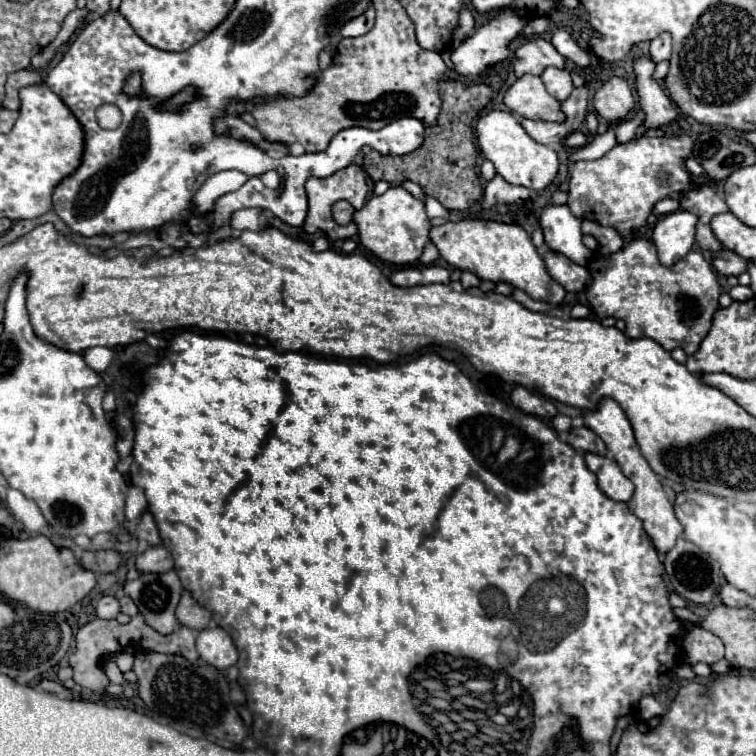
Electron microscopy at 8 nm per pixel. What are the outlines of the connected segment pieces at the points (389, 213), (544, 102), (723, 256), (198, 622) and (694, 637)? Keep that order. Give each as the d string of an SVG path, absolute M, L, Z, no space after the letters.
M403 185L389 187L383 195L371 197L363 205L363 209L355 211L353 221L359 227L361 245L373 251L379 259L395 265L413 265L429 243L431 221L425 213L425 205L421 199L413 197Z
M523 75L517 79L505 93L503 103L509 111L525 119L545 119L545 121L563 121L559 101L551 97L537 75Z
M719 249L719 251L715 251L713 257L711 257L711 265L715 267L715 271L717 271L719 275L725 275L725 277L729 277L729 275L739 277L741 273L747 271L749 263L751 263L751 261L739 257L737 253L731 253L731 251L727 251L727 249Z
M183 591L183 595L181 595L179 607L177 607L177 619L181 625L185 625L193 631L203 631L211 625L211 613L207 609L203 609L187 591Z
M693 627L685 633L681 655L689 665L695 665L699 661L713 665L723 659L723 653L725 653L725 649L717 635L705 631L701 627Z

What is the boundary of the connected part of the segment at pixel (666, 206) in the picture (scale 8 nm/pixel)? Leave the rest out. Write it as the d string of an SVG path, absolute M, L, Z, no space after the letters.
M665 197L665 199L661 199L661 201L657 201L657 203L653 205L653 213L655 213L657 217L669 215L669 213L673 213L673 211L677 211L677 209L679 209L679 201L677 201L675 197Z

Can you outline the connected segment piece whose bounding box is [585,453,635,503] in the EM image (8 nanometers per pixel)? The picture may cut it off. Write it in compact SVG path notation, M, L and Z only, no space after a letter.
M587 453L585 461L587 461L589 471L595 473L599 489L607 497L611 497L615 501L623 501L623 503L627 503L631 499L635 485L621 473L619 465L611 457L595 457L593 453Z

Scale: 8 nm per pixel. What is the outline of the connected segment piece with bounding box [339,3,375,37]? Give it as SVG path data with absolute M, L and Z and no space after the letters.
M369 3L367 11L355 19L349 19L343 27L341 27L341 35L343 37L359 37L364 35L373 27L373 21L375 21L375 9L373 9L373 3Z

